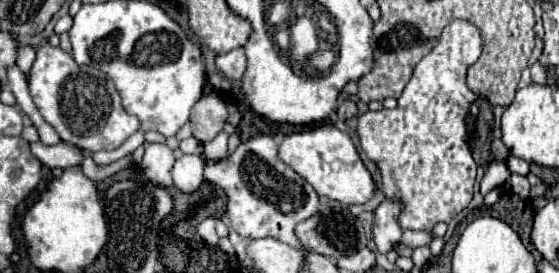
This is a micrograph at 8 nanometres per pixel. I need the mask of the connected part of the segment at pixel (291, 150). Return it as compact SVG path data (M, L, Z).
M332 124L316 125L302 133L286 135L280 143L278 157L290 165L300 177L304 177L318 195L340 203L366 203L374 193L374 181L364 167L348 133L336 129Z

